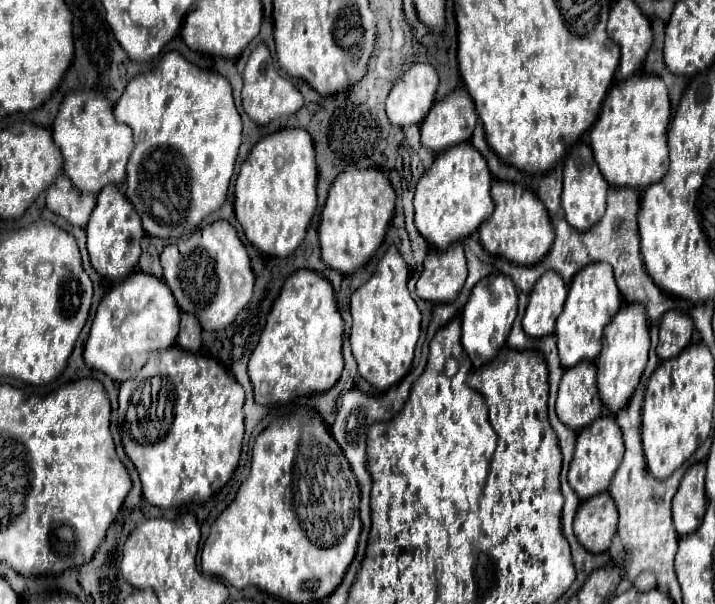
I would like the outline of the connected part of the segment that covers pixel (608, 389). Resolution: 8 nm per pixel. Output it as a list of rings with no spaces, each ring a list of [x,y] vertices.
[[[624,303],[624,307],[618,311],[612,323],[606,327],[604,347],[600,357],[596,359],[596,369],[598,369],[596,385],[600,389],[602,405],[610,413],[618,413],[636,391],[648,361],[648,349],[650,349],[650,333],[648,333],[648,319],[644,307],[638,303]]]

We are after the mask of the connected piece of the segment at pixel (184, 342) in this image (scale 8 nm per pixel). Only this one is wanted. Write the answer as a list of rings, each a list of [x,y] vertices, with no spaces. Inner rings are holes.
[[[182,313],[182,317],[180,317],[180,335],[178,335],[176,345],[180,349],[188,349],[192,353],[198,353],[200,347],[202,347],[200,335],[202,335],[202,329],[200,329],[200,323],[196,321],[196,317]]]

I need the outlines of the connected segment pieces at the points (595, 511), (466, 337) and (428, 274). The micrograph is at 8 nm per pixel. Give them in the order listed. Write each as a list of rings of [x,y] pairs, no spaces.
[[[608,491],[584,501],[574,517],[574,535],[590,553],[604,553],[616,533],[618,511]]]
[[[492,273],[478,281],[462,311],[462,345],[476,367],[490,361],[506,343],[512,323],[518,313],[518,291],[508,275]]]
[[[462,243],[450,245],[446,251],[426,255],[422,277],[416,283],[420,299],[430,303],[450,303],[458,297],[468,275]]]

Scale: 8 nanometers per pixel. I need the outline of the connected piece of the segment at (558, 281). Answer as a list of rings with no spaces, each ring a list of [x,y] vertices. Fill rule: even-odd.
[[[544,273],[530,293],[526,315],[522,319],[524,333],[532,339],[554,333],[556,317],[562,313],[566,295],[568,289],[562,277],[558,277],[558,273]]]

